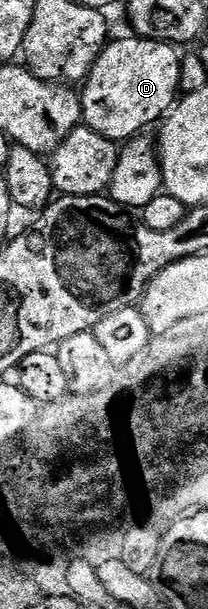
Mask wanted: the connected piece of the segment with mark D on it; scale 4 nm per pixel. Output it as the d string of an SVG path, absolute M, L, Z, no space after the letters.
M127 37L109 41L84 79L80 94L83 125L117 144L143 135L147 126L155 127L175 107L181 93L181 51L171 42Z

